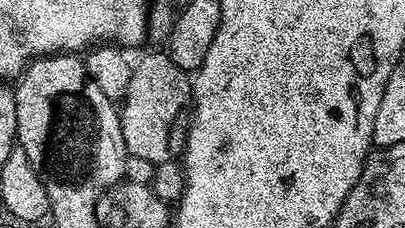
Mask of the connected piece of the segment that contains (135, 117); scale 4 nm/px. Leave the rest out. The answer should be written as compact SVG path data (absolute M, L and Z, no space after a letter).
M149 52L136 59L131 82L119 102L123 144L126 155L139 156L154 164L176 159L185 149L193 105L190 75L180 70L165 52Z

